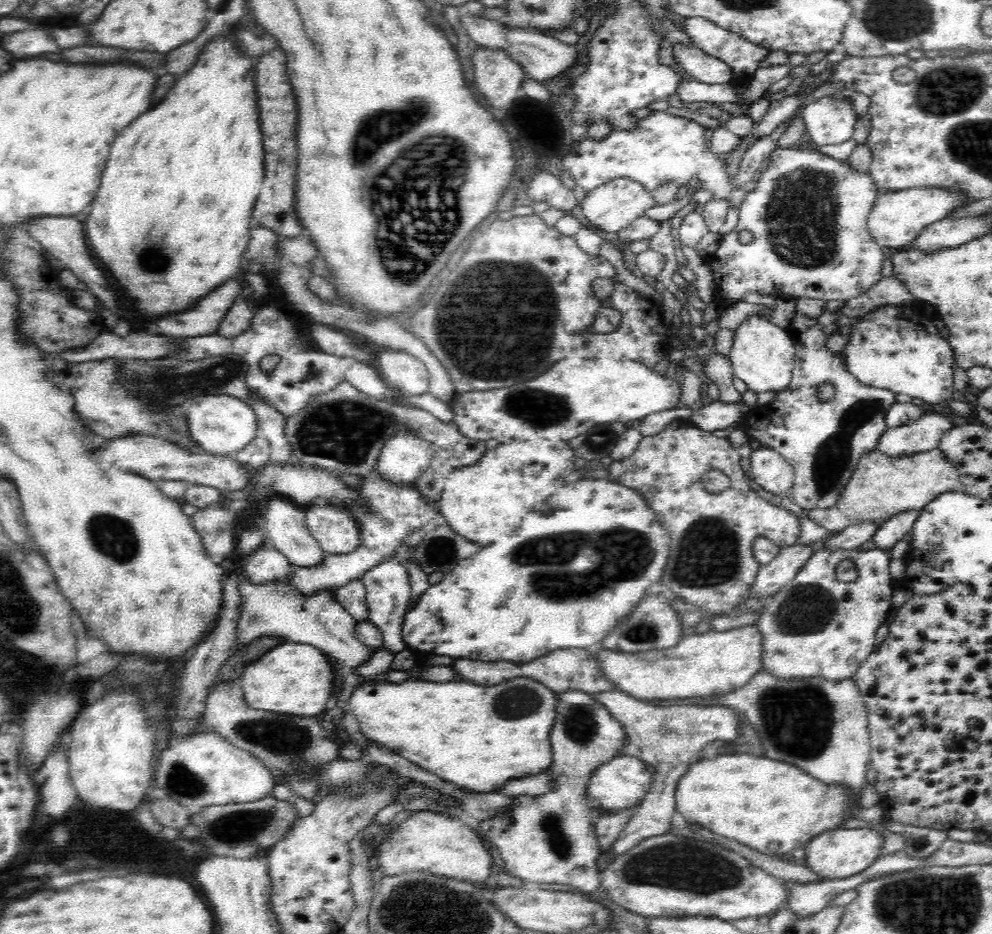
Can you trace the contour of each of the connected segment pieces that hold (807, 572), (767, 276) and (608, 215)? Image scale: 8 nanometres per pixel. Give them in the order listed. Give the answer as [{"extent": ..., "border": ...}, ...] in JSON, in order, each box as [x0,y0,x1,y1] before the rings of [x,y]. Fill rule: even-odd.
[{"extent":[756,548,898,680],"border":[[[876,548],[828,549],[814,551],[800,568],[794,580],[790,580],[776,594],[772,602],[763,608],[756,625],[761,632],[761,670],[773,674],[780,680],[794,680],[818,676],[826,680],[850,679],[860,668],[862,661],[874,652],[874,640],[878,628],[888,614],[892,613],[891,598],[898,583],[890,576],[891,556],[886,550]],[[842,560],[853,560],[858,570],[858,579],[847,583],[836,577],[836,566]]]},{"extent":[702,147,886,307],"border":[[[777,147],[763,173],[755,176],[756,187],[739,206],[737,225],[722,235],[716,252],[702,256],[714,280],[713,302],[723,307],[745,302],[747,294],[758,292],[773,297],[817,298],[849,301],[868,292],[882,276],[886,254],[872,239],[867,218],[879,195],[877,184],[867,172],[855,172],[847,160],[836,160],[810,148]],[[750,230],[753,239],[742,244],[738,233]]]},{"extent":[580,178,660,232],"border":[[[614,178],[586,193],[580,205],[584,216],[594,226],[606,232],[618,232],[642,216],[645,210],[660,204],[657,204],[652,193],[648,192],[639,182],[630,178]]]}]

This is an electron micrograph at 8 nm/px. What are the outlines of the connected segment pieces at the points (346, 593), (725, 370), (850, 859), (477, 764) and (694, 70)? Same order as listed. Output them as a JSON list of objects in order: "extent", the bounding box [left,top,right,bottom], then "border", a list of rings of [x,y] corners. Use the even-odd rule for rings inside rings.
[{"extent":[333,579,369,622],"border":[[[361,579],[335,587],[333,595],[357,621],[369,622],[366,588]]]},{"extent":[703,352,742,402],"border":[[[712,352],[703,363],[706,377],[714,382],[720,391],[719,400],[724,402],[740,402],[742,394],[733,385],[733,367],[728,356]]]},{"extent":[803,828,884,879],"border":[[[836,828],[818,834],[806,846],[806,858],[803,861],[812,871],[826,879],[841,879],[854,876],[876,862],[883,850],[884,838],[878,830],[872,828]]]},{"extent":[343,677,557,794],"border":[[[409,677],[402,684],[390,682],[364,683],[353,688],[348,702],[343,707],[343,712],[351,712],[360,724],[361,733],[367,740],[377,742],[382,747],[388,748],[392,752],[399,754],[402,758],[417,764],[427,772],[433,773],[435,776],[443,778],[443,780],[456,784],[464,790],[474,794],[496,794],[500,793],[500,788],[504,788],[508,784],[508,780],[514,778],[536,776],[542,770],[553,764],[553,754],[549,736],[553,727],[557,707],[557,697],[553,690],[544,686],[537,680],[516,677],[512,680],[505,680],[498,684],[482,686],[476,682],[430,682],[430,680],[420,679],[420,677]]]},{"extent":[672,44,734,84],"border":[[[672,44],[672,47],[680,68],[694,80],[708,84],[726,84],[734,76],[728,63],[706,54],[694,45]]]}]

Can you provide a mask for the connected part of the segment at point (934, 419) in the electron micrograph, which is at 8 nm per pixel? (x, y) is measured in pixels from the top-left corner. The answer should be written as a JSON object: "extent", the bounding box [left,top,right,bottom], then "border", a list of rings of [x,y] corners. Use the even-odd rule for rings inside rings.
{"extent":[876,413,954,457],"border":[[[924,413],[909,424],[888,428],[878,440],[876,450],[891,457],[905,457],[917,452],[938,449],[946,432],[954,428],[950,417],[942,413]]]}

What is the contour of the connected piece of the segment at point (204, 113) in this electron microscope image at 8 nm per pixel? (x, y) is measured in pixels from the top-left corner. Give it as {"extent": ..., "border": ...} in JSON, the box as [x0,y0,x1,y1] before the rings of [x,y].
{"extent":[84,36,265,316],"border":[[[230,36],[212,38],[198,54],[194,68],[190,68],[186,74],[182,74],[182,78],[178,78],[174,88],[170,88],[170,94],[166,94],[164,100],[160,104],[156,104],[154,108],[150,108],[144,116],[138,116],[138,120],[134,120],[134,124],[128,124],[116,136],[116,140],[112,144],[110,158],[106,162],[106,170],[102,174],[102,184],[100,184],[98,196],[94,198],[90,216],[84,223],[85,236],[88,239],[90,252],[94,252],[94,256],[108,268],[112,278],[124,290],[126,298],[132,302],[134,312],[138,312],[138,314],[160,316],[164,312],[186,310],[190,306],[196,306],[202,296],[214,292],[214,288],[217,289],[220,284],[238,274],[242,256],[246,255],[249,245],[250,219],[265,175],[264,141],[262,141],[258,102],[256,102],[258,96],[256,96],[256,88],[254,88],[254,64],[256,64],[256,60],[250,58],[248,54],[244,54],[240,48],[236,48],[232,44]]]}

